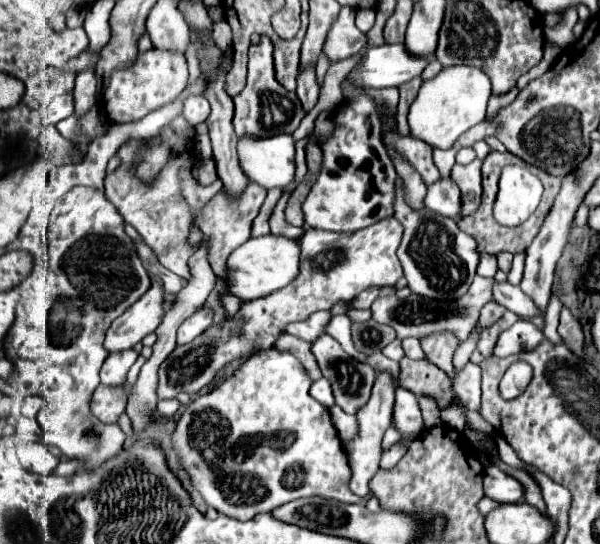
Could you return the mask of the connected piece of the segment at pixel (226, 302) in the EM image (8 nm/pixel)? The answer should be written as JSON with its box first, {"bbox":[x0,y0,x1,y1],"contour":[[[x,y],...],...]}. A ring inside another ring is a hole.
{"bbox":[223,292,243,318],"contour":[[[229,292],[223,294],[223,306],[225,306],[225,310],[227,310],[225,316],[233,318],[233,314],[237,314],[237,310],[241,308],[241,304],[243,304],[243,302],[241,302],[239,298],[235,298],[235,296],[231,296]]]}

